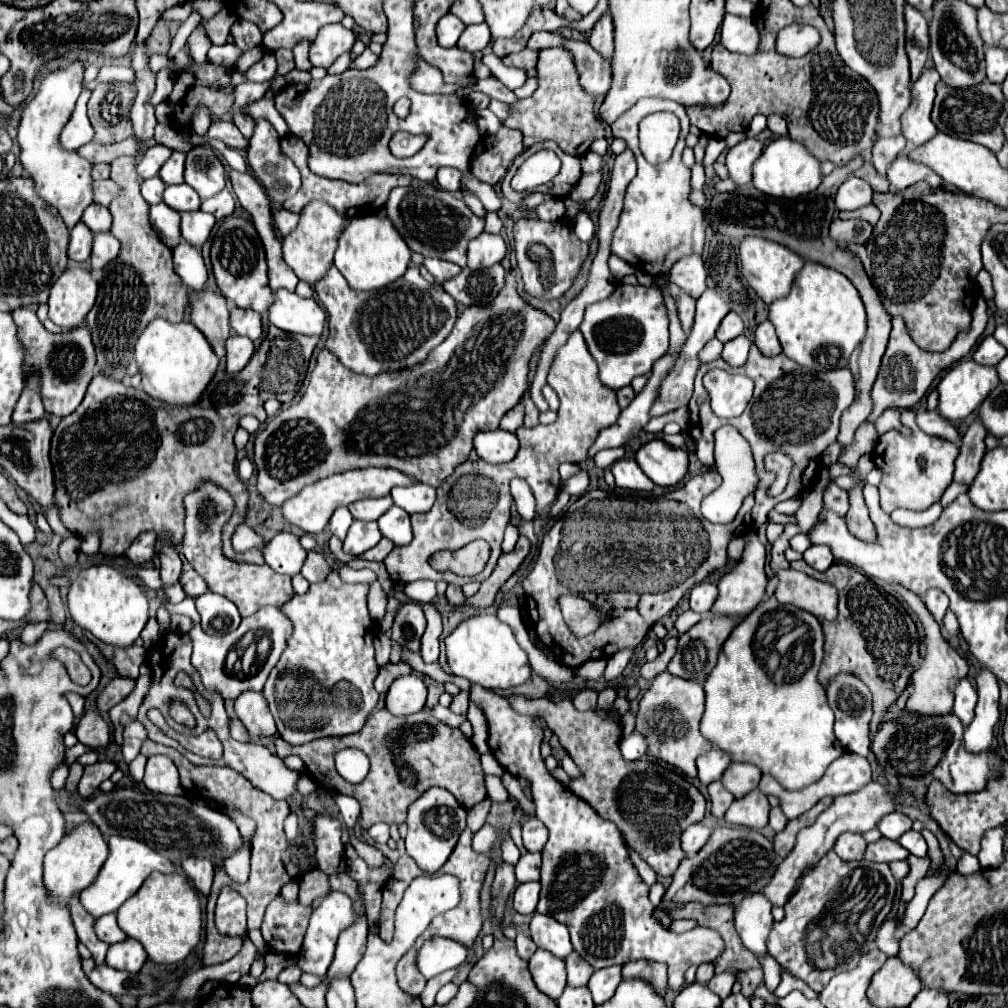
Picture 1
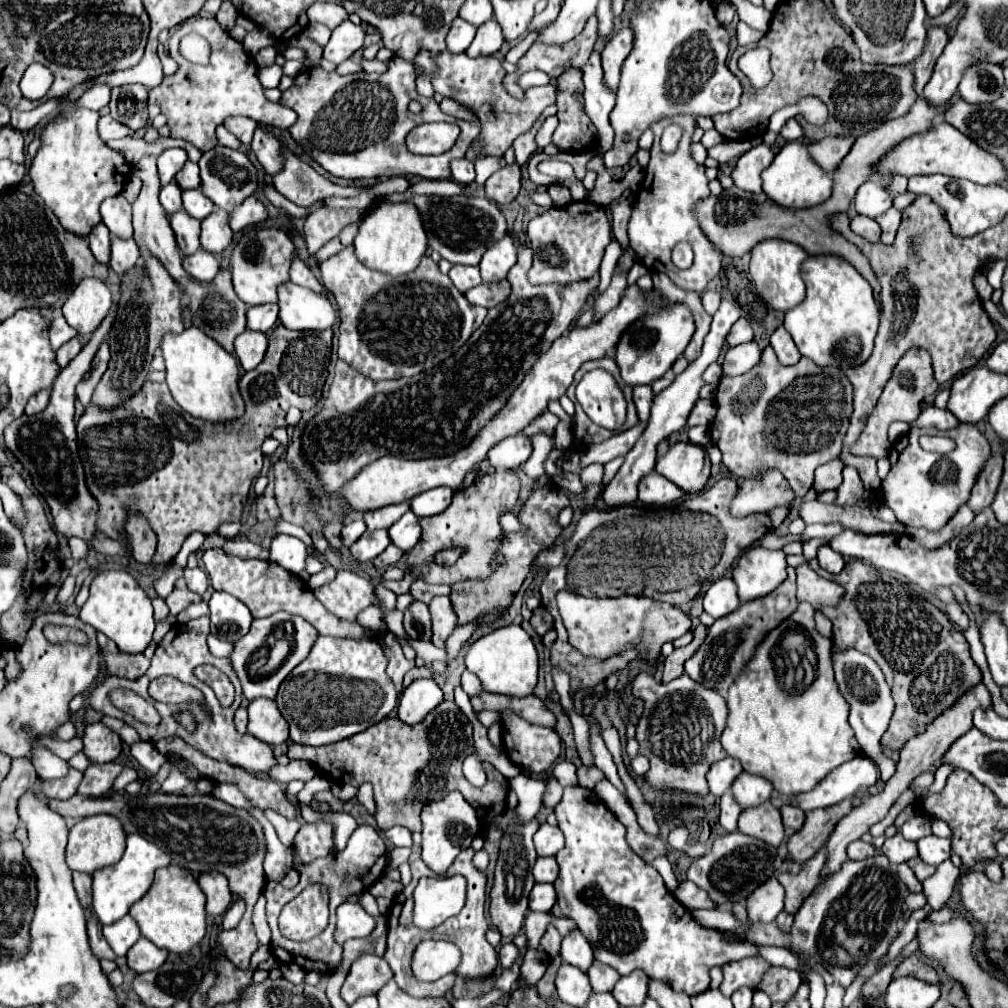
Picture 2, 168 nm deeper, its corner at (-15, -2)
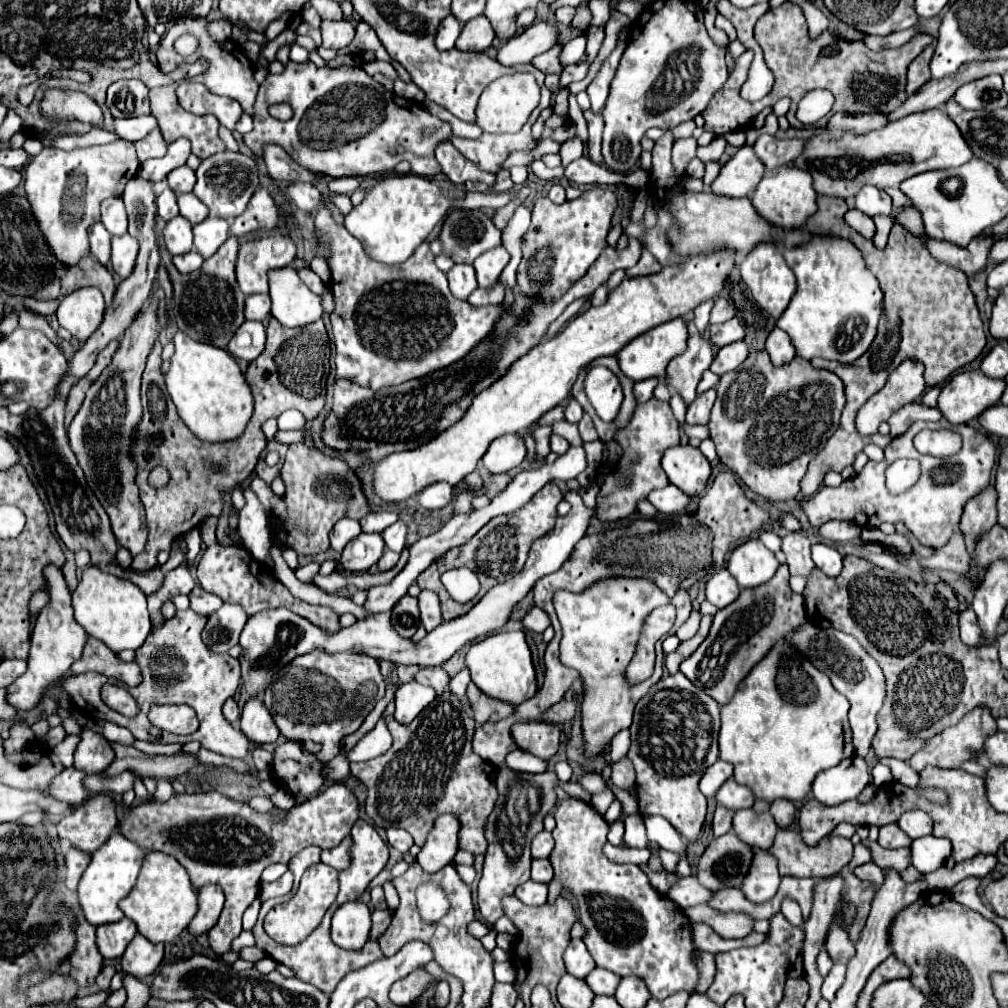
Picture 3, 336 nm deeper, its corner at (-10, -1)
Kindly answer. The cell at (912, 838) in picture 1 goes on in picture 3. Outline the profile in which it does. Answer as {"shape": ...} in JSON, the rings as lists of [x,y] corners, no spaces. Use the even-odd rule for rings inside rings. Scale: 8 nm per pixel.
{"shape":[[[922,836],[918,840],[912,840],[910,846],[912,852],[912,866],[922,872],[930,874],[936,872],[952,854],[952,844],[948,838],[936,838],[936,836]]]}

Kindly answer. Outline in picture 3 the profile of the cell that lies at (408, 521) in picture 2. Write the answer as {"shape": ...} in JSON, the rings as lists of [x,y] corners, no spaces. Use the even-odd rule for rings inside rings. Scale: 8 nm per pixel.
{"shape":[[[402,520],[394,522],[392,526],[388,526],[382,532],[382,538],[386,542],[386,546],[394,552],[402,552],[406,548],[406,524]]]}

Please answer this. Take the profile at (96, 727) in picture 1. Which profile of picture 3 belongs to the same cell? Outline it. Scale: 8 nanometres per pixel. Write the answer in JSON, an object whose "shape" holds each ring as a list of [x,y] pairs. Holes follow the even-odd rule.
{"shape":[[[82,730],[80,744],[74,752],[74,768],[84,774],[100,774],[114,760],[108,740],[92,730]]]}

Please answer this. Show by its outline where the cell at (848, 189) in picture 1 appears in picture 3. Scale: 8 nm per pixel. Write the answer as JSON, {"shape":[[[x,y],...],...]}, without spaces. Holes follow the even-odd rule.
{"shape":[[[864,186],[856,196],[856,208],[868,216],[876,216],[876,214],[890,216],[892,214],[892,198],[882,188]]]}

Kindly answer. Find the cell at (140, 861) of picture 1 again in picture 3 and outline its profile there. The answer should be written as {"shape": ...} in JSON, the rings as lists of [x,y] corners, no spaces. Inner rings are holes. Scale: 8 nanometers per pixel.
{"shape":[[[114,832],[106,840],[106,844],[102,844],[92,854],[92,862],[82,874],[80,884],[78,884],[78,902],[80,902],[84,916],[88,916],[88,922],[92,926],[110,924],[110,922],[118,922],[124,918],[124,912],[118,908],[118,902],[128,894],[130,888],[134,888],[144,856],[146,852],[134,842],[130,842],[126,836],[122,836],[120,832]]]}

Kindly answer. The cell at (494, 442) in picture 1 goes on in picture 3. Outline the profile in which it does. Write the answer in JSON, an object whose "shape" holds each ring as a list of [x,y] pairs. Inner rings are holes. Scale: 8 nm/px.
{"shape":[[[508,434],[496,438],[490,448],[486,450],[482,462],[488,472],[492,474],[504,474],[512,468],[520,466],[526,458],[526,446],[518,434]]]}

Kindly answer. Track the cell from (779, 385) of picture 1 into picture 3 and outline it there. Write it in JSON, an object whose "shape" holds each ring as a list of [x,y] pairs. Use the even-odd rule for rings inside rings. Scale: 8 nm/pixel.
{"shape":[[[774,328],[766,340],[766,350],[752,352],[734,372],[728,372],[720,378],[718,398],[714,402],[712,416],[708,422],[710,438],[716,444],[720,462],[726,464],[732,472],[736,472],[752,492],[772,502],[784,502],[798,496],[800,480],[806,474],[808,462],[836,432],[842,408],[846,404],[844,384],[834,372],[812,368],[808,360],[794,356],[796,352],[788,334],[780,328]]]}

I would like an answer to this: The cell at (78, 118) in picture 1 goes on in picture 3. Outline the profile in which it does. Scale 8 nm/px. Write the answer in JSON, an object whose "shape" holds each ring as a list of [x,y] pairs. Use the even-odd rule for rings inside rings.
{"shape":[[[152,114],[148,116],[138,116],[138,118],[124,118],[124,120],[116,120],[116,134],[124,140],[132,140],[138,142],[142,138],[146,138],[154,128],[158,128],[158,122]]]}

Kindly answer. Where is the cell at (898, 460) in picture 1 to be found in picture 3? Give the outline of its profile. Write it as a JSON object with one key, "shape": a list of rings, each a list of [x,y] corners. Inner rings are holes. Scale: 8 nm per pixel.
{"shape":[[[944,418],[938,422],[914,422],[902,436],[892,438],[892,442],[886,446],[884,462],[876,464],[876,462],[868,460],[866,466],[862,468],[862,472],[858,472],[854,478],[844,480],[838,488],[822,486],[814,496],[810,496],[802,504],[802,508],[808,514],[810,524],[816,528],[820,528],[822,524],[826,524],[830,520],[848,520],[862,528],[876,528],[882,522],[902,522],[918,538],[918,542],[922,546],[942,548],[954,534],[954,528],[960,522],[964,504],[968,500],[976,498],[988,486],[994,464],[996,464],[996,448],[982,432],[978,432],[966,424],[952,426]],[[924,428],[932,428],[932,430],[946,428],[946,430],[958,432],[964,442],[962,450],[952,458],[922,456],[912,446],[912,438]],[[898,458],[916,458],[922,464],[922,476],[912,490],[908,490],[900,496],[890,496],[884,486],[884,470],[890,462],[894,462]]]}

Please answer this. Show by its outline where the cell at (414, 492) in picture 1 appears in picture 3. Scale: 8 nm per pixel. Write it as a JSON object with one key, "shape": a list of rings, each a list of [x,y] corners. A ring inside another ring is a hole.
{"shape":[[[436,482],[434,486],[428,486],[418,494],[418,502],[426,510],[440,510],[448,506],[452,500],[454,500],[454,486],[446,482]]]}

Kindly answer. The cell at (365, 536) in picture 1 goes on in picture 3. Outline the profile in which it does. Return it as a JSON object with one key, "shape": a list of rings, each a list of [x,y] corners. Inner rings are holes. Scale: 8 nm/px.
{"shape":[[[362,532],[344,548],[340,562],[348,572],[366,572],[380,560],[382,552],[384,552],[382,536]]]}

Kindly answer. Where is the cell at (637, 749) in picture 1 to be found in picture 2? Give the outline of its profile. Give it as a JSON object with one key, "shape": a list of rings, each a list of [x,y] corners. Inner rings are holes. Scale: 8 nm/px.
{"shape":[[[637,755],[633,761],[631,761],[631,769],[635,775],[645,775],[649,771],[649,759],[645,755]]]}

